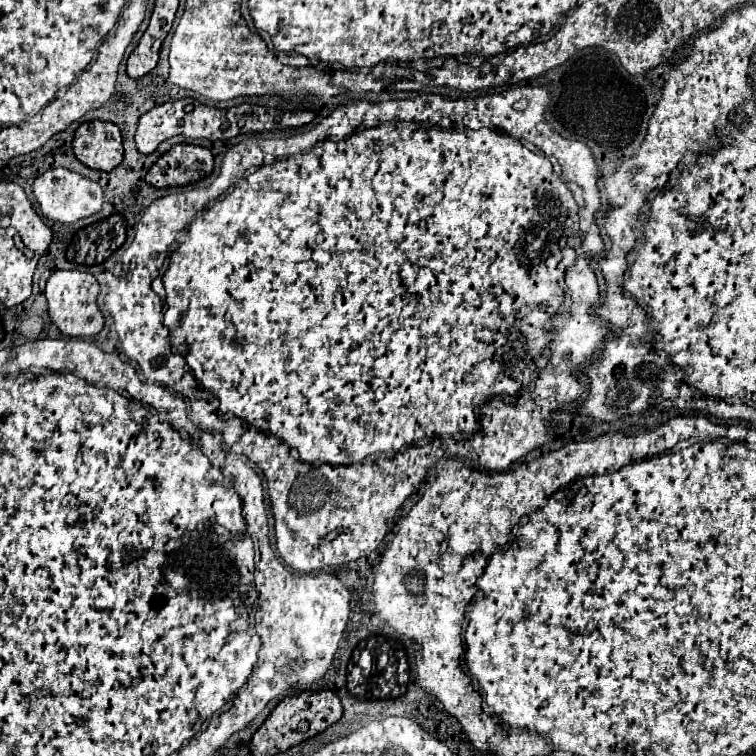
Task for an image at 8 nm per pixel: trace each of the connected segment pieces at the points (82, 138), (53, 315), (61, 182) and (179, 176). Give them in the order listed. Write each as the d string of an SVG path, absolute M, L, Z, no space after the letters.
M82 123L74 135L74 153L90 169L112 171L124 157L120 129L114 123Z
M54 271L46 285L48 297L48 313L50 319L58 325L64 335L80 337L80 335L98 335L104 327L104 317L98 309L96 297L100 293L98 281L84 271Z
M54 167L46 171L44 175L36 177L34 195L36 195L36 201L40 203L44 217L60 221L60 223L76 223L80 219L92 217L102 209L102 203L104 203L102 187L96 181L90 181L84 175L68 171L64 167Z
M174 145L148 171L146 181L154 187L184 187L212 175L214 157L198 145Z

